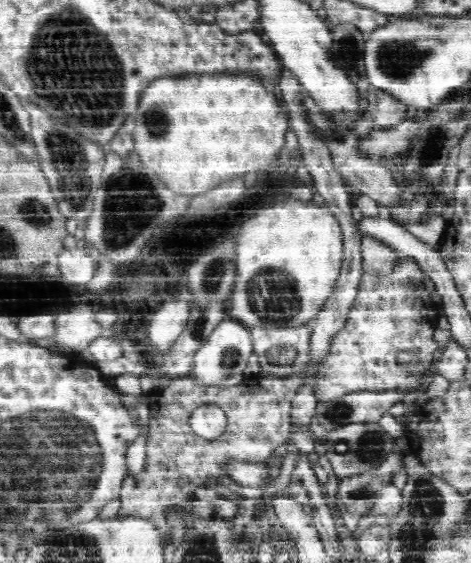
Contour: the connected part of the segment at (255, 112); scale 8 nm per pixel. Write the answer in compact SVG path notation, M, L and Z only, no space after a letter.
M249 72L218 73L218 74L182 74L179 76L165 76L158 80L151 81L151 85L143 91L142 100L133 115L136 127L134 129L134 152L140 158L143 165L155 172L159 179L171 191L183 195L199 195L205 193L225 181L233 181L233 177L247 177L247 173L259 173L259 169L267 169L271 161L275 162L283 145L286 144L287 130L290 129L287 113L283 109L282 102L278 95L271 93L263 82L251 76Z

